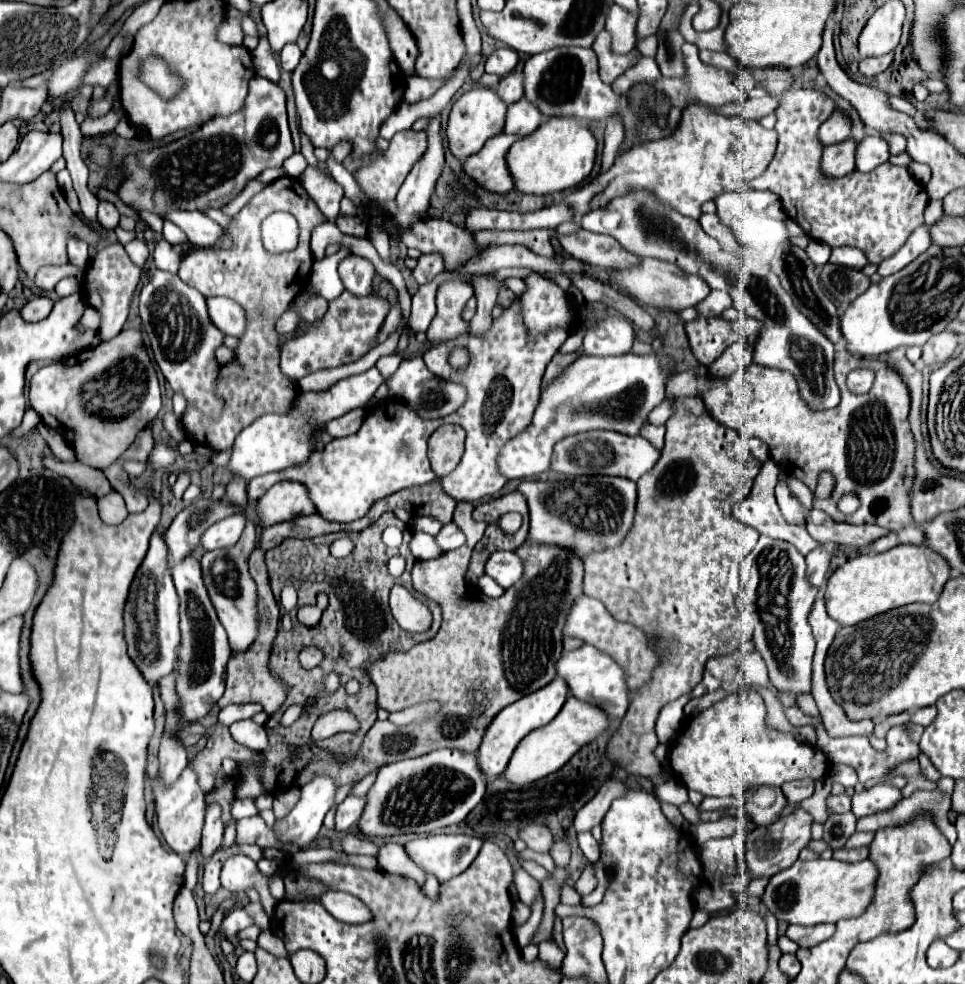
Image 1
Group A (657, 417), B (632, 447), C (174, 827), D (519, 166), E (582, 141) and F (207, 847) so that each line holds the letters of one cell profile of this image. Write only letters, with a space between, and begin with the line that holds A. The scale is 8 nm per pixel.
A
B
C
D E
F

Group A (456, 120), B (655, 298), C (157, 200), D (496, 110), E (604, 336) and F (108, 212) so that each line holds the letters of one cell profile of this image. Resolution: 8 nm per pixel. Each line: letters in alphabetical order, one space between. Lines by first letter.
A D
B
C
E
F

